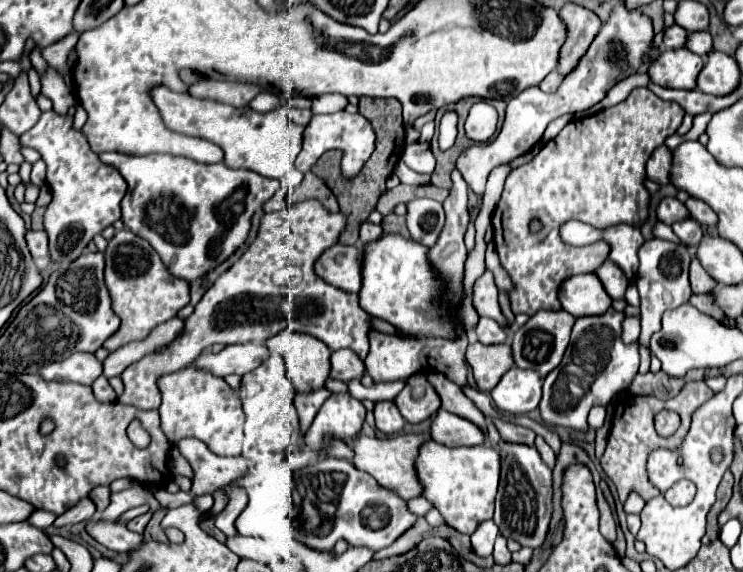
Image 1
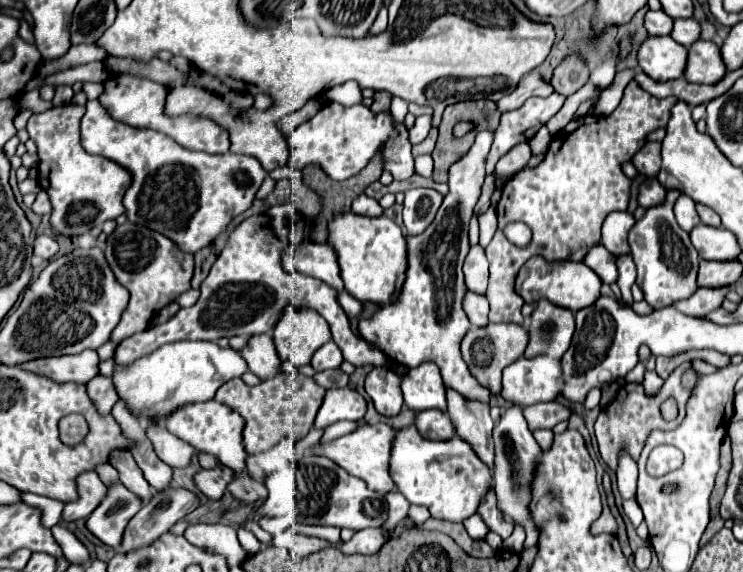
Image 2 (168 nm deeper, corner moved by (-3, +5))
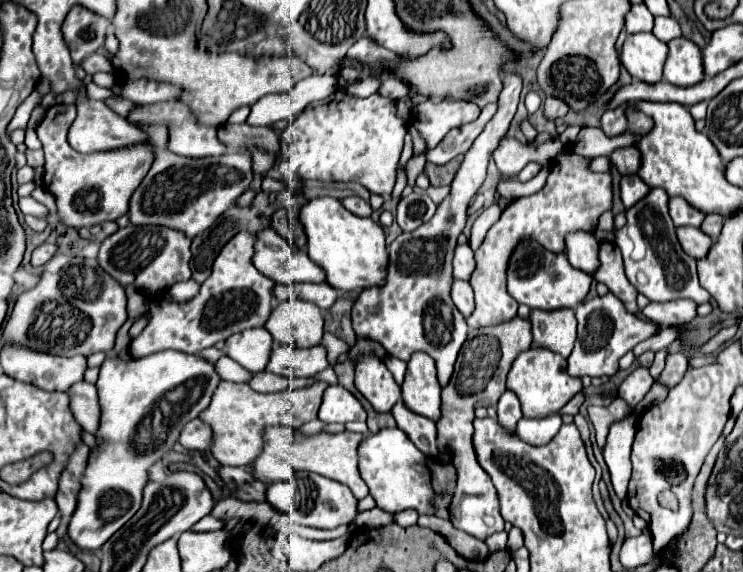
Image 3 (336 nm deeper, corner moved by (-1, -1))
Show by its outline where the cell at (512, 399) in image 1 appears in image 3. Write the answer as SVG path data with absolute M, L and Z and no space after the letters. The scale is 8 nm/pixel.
M530 348L516 356L508 372L506 384L520 400L526 418L546 418L562 410L562 406L582 390L582 380L570 376L566 370L566 360L546 348Z

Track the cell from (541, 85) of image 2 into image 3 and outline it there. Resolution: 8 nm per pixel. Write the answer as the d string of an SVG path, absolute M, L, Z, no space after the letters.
M488 104L486 108L482 108L482 114L478 116L478 120L464 124L462 128L454 128L454 132L448 132L446 138L432 150L426 152L426 162L430 164L446 164L452 158L466 154L474 142L474 138L478 138L478 134L484 130L486 122L494 116L496 112L496 104Z

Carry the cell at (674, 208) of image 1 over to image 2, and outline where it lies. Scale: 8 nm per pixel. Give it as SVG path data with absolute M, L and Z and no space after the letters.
M656 178L648 180L640 186L640 196L638 196L640 206L652 208L652 206L660 206L664 200L666 200L666 188L660 186L660 182Z

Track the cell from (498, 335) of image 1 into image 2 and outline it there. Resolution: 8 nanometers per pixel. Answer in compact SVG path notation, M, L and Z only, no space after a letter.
M468 292L466 298L464 298L464 310L466 310L472 326L484 328L484 326L490 324L490 320L488 320L490 304L488 304L488 300L484 296L478 296L478 294Z

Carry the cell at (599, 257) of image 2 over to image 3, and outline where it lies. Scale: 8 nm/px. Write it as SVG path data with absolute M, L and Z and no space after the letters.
M572 232L566 236L566 250L564 250L568 262L582 270L582 272L594 272L598 268L598 240L592 232Z

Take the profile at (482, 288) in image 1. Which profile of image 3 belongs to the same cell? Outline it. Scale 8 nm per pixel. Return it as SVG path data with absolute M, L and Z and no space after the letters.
M468 244L456 246L452 266L454 266L454 272L452 272L454 278L460 278L460 280L470 278L470 272L474 272L474 252Z

